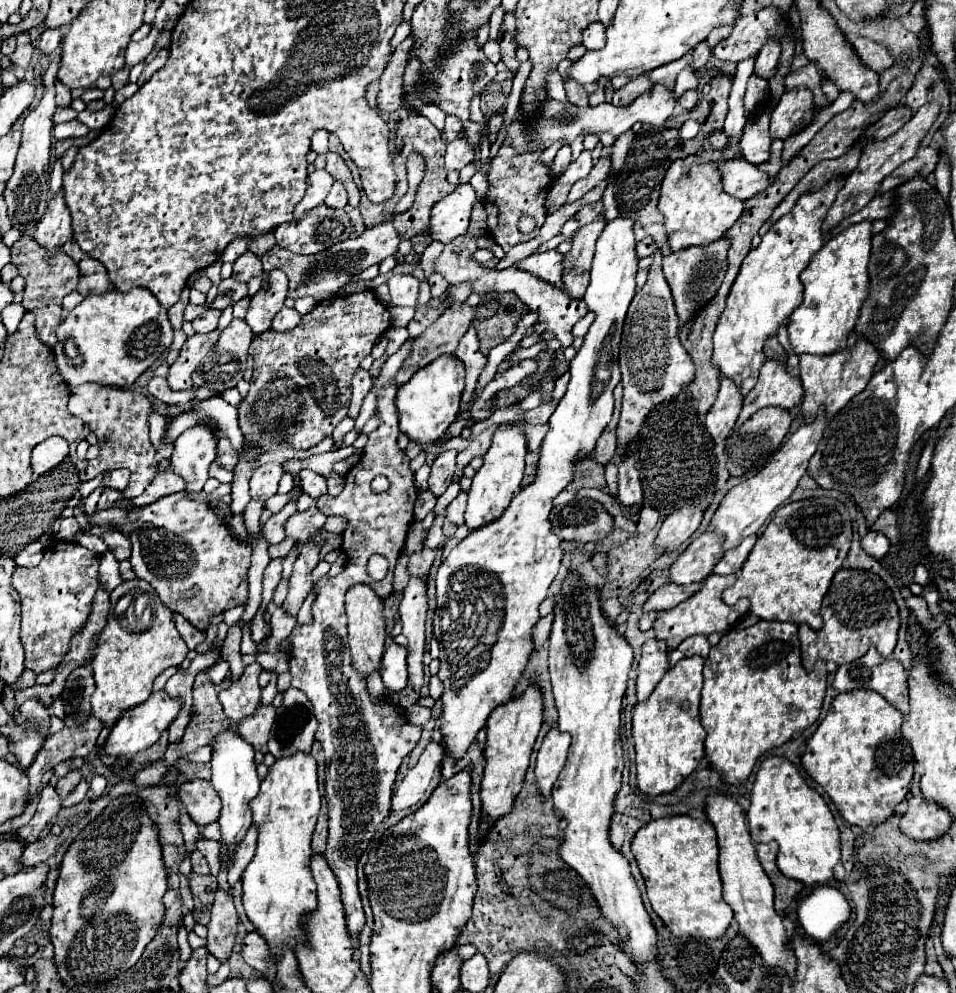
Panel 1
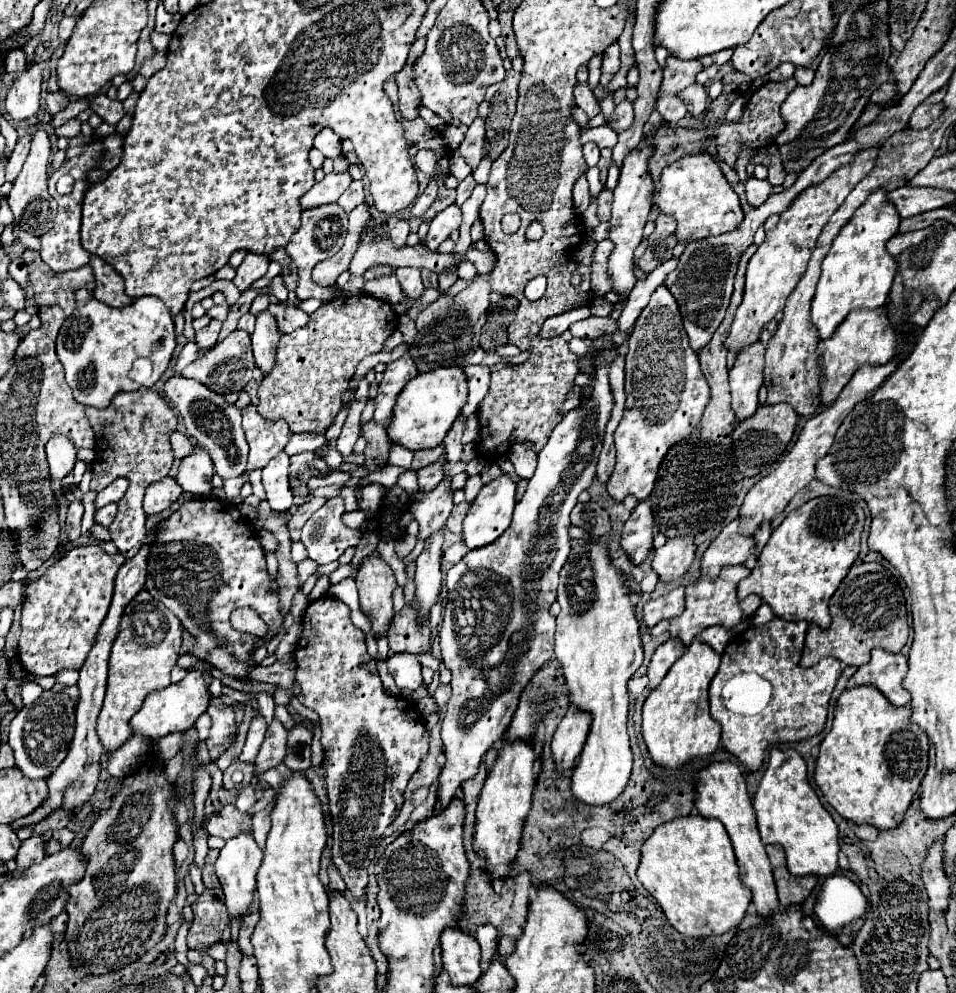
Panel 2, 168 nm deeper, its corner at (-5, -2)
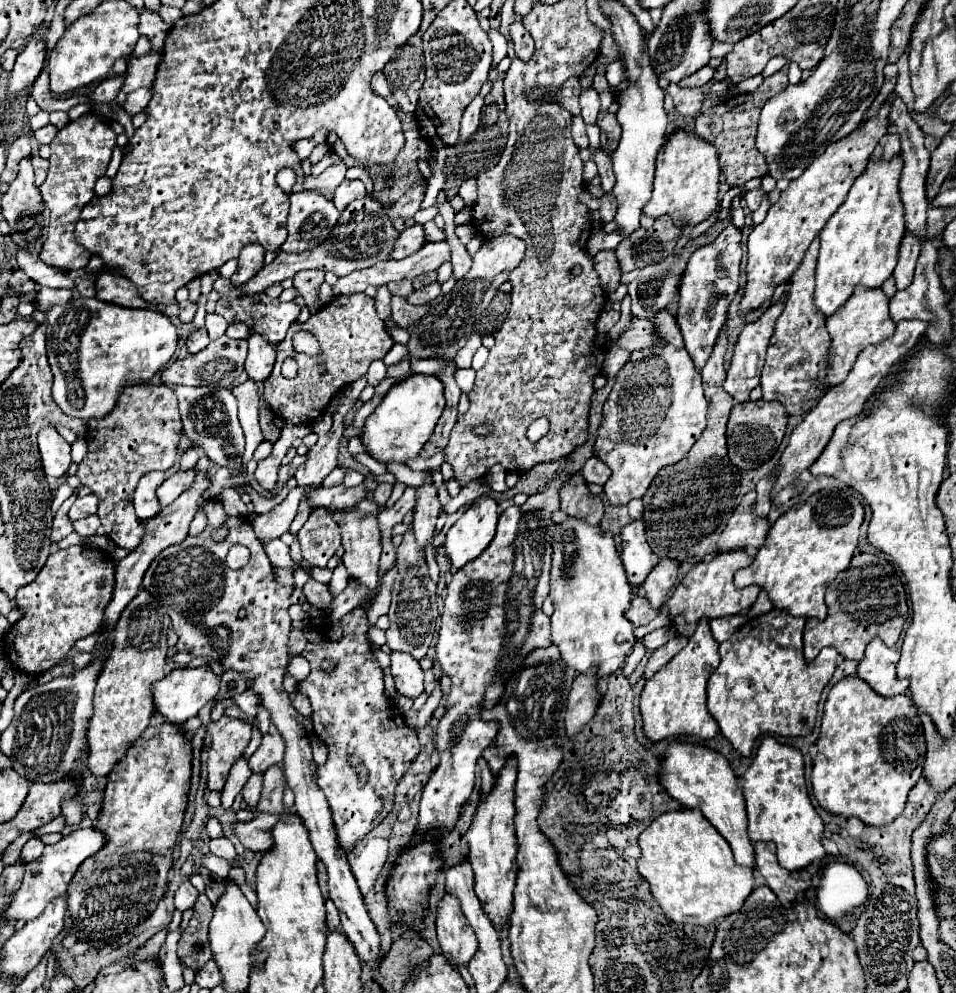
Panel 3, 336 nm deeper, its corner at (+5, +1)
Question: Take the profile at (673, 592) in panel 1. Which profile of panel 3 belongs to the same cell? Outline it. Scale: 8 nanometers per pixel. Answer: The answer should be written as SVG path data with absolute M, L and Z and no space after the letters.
M633 596L629 608L627 608L627 620L633 622L633 626L645 626L649 624L655 616L659 614L659 610L653 612L649 600L645 600L645 596Z

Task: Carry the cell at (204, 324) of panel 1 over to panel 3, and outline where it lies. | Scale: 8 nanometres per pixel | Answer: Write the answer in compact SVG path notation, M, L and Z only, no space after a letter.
M199 328L197 332L193 332L193 334L187 338L187 350L189 350L189 354L201 352L207 344L209 344L209 336L207 336L207 330L205 330L205 328Z

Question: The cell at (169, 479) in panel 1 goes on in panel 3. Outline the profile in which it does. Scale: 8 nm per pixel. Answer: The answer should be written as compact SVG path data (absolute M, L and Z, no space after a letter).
M149 472L139 480L139 484L135 488L133 504L135 504L135 514L141 520L149 520L159 514L159 500L155 496L155 490L159 488L159 484L163 480L165 480L163 472Z

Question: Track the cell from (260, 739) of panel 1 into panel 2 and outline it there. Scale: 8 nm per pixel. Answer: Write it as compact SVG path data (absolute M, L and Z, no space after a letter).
M273 719L273 723L267 727L267 733L265 733L265 741L257 753L257 759L255 759L255 773L263 773L275 765L279 765L285 757L285 741L287 741L287 729L277 721Z

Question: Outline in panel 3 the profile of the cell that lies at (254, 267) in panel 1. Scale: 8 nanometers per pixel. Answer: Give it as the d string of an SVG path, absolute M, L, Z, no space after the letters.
M261 244L245 246L239 254L239 266L237 272L231 276L231 284L241 286L249 282L263 268L263 258L265 258L265 250L261 248Z

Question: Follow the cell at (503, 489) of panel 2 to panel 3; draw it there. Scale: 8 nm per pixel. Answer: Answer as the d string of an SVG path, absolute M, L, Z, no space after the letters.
M477 498L475 504L455 522L455 526L447 532L443 546L455 570L481 556L495 536L497 518L499 504L493 498Z

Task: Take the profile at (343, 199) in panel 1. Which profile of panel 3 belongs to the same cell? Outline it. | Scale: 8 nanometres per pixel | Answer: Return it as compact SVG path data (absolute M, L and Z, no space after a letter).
M343 180L343 184L335 190L333 204L341 212L343 208L347 208L349 202L363 198L363 196L367 196L367 190L365 190L365 184L361 180Z

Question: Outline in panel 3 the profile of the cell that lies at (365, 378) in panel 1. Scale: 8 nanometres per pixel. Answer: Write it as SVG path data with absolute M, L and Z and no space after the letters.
M345 400L337 412L333 414L333 426L331 426L331 432L327 432L325 438L319 438L317 444L313 448L309 448L307 452L307 462L303 466L297 468L297 474L295 474L295 480L297 480L297 486L299 488L305 488L305 492L309 494L311 490L317 490L323 486L323 480L325 476L337 466L337 444L339 444L339 438L343 434L343 418L345 414L351 410L353 402L351 400Z

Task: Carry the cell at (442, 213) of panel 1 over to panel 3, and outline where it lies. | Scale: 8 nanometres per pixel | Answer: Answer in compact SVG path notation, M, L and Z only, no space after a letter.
M415 224L411 228L405 228L401 232L401 236L397 238L397 244L393 246L393 260L401 260L405 256L411 256L413 252L421 250L423 246L423 240L425 240L425 232L423 232L423 226L421 224Z

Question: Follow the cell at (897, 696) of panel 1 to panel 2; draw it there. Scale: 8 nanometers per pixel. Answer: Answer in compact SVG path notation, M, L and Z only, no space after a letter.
M873 649L871 661L855 671L853 681L855 685L875 685L895 707L907 707L909 695L901 685L907 669L907 657L901 653L893 655L883 649Z

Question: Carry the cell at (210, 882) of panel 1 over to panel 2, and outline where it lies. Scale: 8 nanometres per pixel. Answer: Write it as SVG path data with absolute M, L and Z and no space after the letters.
M205 889L199 899L191 905L195 919L191 923L187 945L191 949L203 949L209 947L215 941L221 941L223 929L229 925L227 905L223 903L223 889Z

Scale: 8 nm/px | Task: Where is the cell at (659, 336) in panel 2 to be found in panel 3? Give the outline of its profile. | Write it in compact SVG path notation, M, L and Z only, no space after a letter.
M667 310L659 312L655 318L655 330L667 340L667 346L631 354L631 362L627 362L617 374L617 382L603 406L603 422L597 428L593 456L601 458L601 462L605 462L613 472L609 482L605 484L605 496L613 506L625 506L633 498L643 498L657 472L679 462L699 440L707 426L707 400L703 396L701 376L685 350L683 336L677 328L675 318Z

